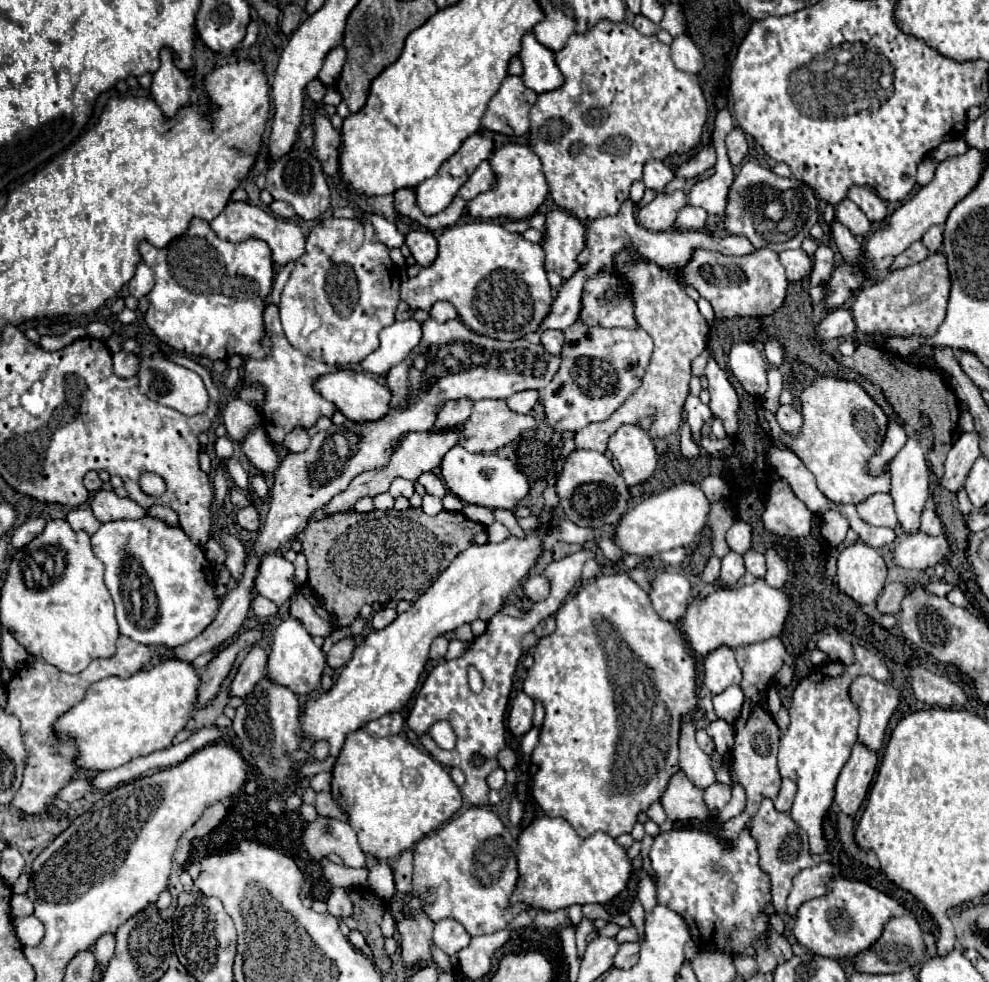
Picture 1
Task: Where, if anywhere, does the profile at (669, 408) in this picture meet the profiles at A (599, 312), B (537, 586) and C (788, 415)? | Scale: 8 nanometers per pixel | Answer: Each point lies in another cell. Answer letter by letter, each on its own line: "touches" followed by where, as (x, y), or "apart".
A: touches (633, 307)
B: apart
C: apart

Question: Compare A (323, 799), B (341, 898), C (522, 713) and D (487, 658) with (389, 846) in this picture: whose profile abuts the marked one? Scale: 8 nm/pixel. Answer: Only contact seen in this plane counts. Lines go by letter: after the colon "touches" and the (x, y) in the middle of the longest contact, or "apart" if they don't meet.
A: touches (339, 806)
B: apart
C: apart
D: touches (432, 756)

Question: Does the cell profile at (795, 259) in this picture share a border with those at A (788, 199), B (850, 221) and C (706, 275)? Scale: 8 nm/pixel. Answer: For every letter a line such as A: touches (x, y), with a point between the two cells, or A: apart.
A: touches (789, 249)
B: apart
C: touches (784, 267)

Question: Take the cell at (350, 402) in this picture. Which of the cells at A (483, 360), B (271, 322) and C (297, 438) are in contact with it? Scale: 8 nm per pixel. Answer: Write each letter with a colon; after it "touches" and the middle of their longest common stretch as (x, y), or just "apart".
A: touches (382, 416)
B: touches (320, 393)
C: apart

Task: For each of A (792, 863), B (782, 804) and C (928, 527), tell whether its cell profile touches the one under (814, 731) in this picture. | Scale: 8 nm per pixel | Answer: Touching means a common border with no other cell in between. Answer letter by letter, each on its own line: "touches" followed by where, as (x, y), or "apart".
A: touches (806, 835)
B: touches (796, 790)
C: apart

